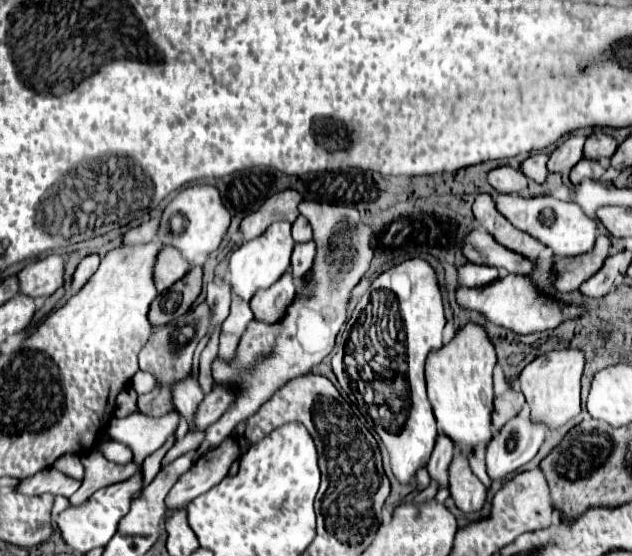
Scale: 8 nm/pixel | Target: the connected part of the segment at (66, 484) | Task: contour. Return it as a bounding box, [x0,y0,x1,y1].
[19,469,81,497]

